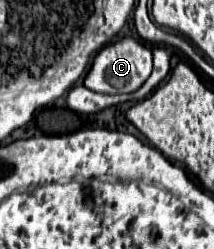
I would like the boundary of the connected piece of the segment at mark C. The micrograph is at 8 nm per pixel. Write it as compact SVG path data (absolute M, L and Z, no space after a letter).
M132 37L118 39L112 45L106 45L92 63L92 69L88 71L84 85L92 91L104 93L104 95L120 95L120 93L134 93L152 73L152 49L148 45L142 45L140 41Z

